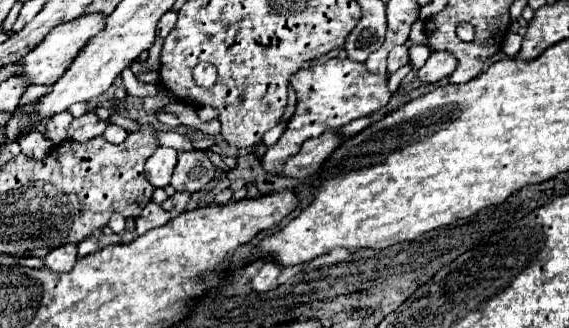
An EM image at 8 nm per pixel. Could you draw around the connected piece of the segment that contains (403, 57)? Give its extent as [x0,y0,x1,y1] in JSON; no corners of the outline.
[387,46,409,74]

